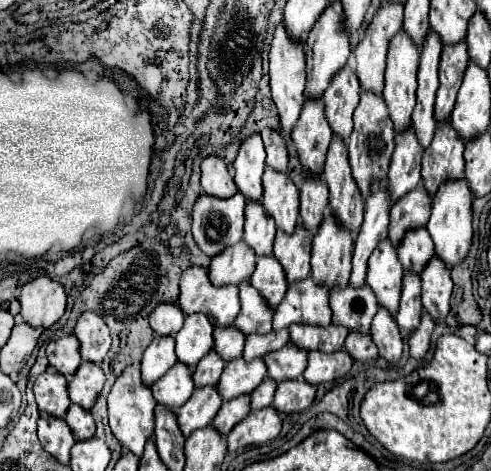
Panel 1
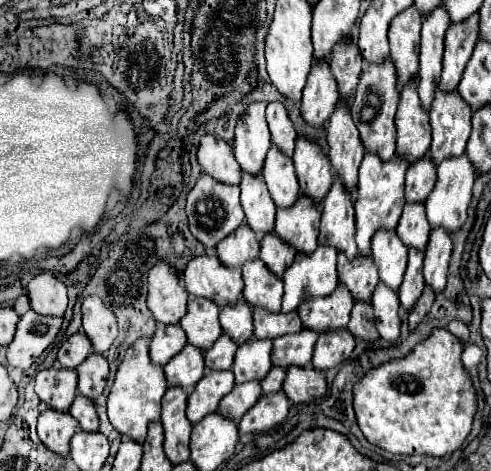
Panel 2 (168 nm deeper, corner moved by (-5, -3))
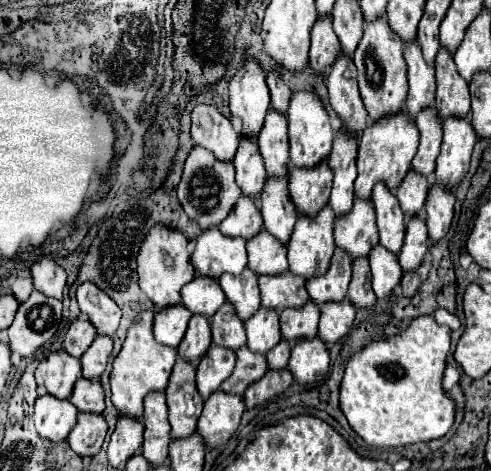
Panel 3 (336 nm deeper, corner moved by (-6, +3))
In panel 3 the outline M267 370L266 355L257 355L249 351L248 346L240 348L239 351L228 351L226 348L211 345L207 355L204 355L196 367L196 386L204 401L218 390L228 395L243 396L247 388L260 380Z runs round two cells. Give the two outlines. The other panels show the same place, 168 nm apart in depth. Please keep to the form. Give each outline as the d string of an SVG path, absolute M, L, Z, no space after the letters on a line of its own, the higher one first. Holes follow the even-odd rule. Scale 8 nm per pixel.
M211 345L196 367L196 386L204 401L232 374L236 360L235 351Z
M248 346L235 351L236 364L232 374L220 386L220 391L228 395L243 396L251 384L260 380L266 374L266 355L257 355L249 351Z

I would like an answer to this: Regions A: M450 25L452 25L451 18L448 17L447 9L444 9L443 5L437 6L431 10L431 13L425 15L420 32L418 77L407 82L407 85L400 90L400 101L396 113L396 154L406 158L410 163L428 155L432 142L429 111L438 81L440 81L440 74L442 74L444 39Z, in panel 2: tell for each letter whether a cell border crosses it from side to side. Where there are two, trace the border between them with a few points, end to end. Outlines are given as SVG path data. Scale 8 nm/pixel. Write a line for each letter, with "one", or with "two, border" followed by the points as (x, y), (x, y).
A: two, border (418, 77), (418, 98), (422, 106), (428, 111)

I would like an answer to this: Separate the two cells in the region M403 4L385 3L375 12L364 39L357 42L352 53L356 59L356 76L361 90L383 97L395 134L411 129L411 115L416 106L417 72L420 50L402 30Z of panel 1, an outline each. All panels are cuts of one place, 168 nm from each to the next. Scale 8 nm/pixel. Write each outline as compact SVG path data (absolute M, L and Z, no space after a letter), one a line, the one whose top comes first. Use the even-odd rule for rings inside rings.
M385 3L375 12L374 18L366 29L364 39L357 42L352 53L356 59L356 76L361 85L361 90L381 96L385 86L385 67L387 64L387 51L390 41L402 30L403 4Z
M399 31L397 35L390 41L390 47L387 51L387 64L385 67L385 86L383 88L383 97L390 119L394 126L395 134L404 133L411 129L411 115L416 106L417 91L417 72L420 64L420 50L416 48L410 36Z

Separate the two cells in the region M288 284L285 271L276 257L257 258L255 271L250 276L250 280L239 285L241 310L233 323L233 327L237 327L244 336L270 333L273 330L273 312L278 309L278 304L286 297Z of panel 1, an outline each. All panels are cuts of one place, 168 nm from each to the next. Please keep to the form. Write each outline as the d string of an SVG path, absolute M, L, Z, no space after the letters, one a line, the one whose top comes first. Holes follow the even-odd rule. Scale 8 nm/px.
M274 256L257 258L255 271L249 282L273 312L286 297L289 284L282 265Z
M249 280L239 285L241 310L233 323L244 336L251 334L267 335L273 330L273 311Z

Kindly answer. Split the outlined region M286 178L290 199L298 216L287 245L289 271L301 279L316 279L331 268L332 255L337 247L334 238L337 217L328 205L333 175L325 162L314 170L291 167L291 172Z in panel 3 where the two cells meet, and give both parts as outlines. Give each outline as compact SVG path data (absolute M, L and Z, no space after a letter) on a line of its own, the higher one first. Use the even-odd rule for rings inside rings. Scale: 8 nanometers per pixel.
M327 162L314 170L291 167L286 178L297 216L315 218L328 205L333 175Z
M326 205L315 218L298 216L287 245L287 260L292 275L301 279L316 279L328 272L331 268L332 255L337 247L334 238L336 218L329 205Z

